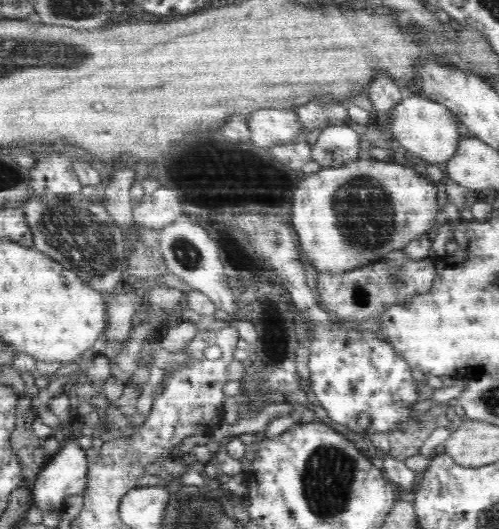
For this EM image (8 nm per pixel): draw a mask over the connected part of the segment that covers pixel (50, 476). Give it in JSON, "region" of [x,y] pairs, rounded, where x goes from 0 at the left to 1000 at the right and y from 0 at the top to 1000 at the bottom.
{"region":[[[140,830],[122,851],[96,866],[64,919],[64,953],[84,968],[122,964],[134,938],[164,936],[170,930],[176,898],[172,854],[158,843],[154,830]]]}

